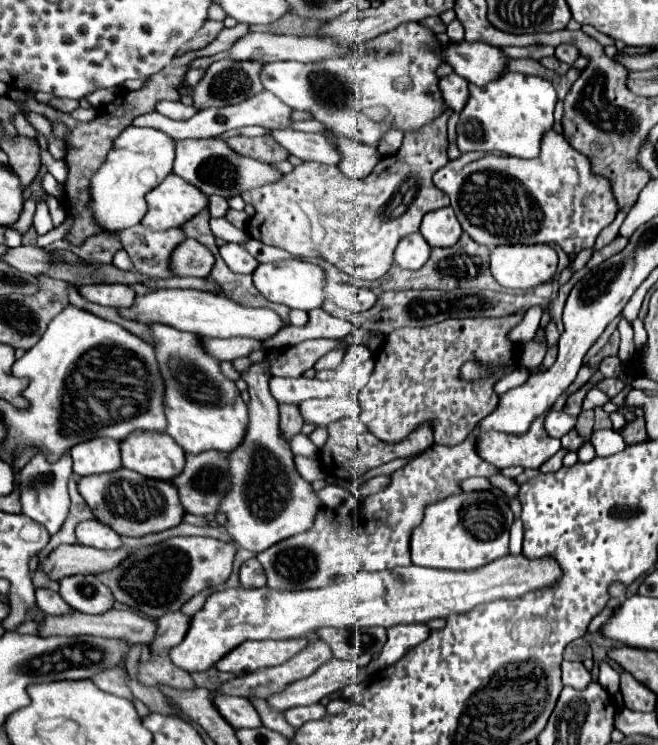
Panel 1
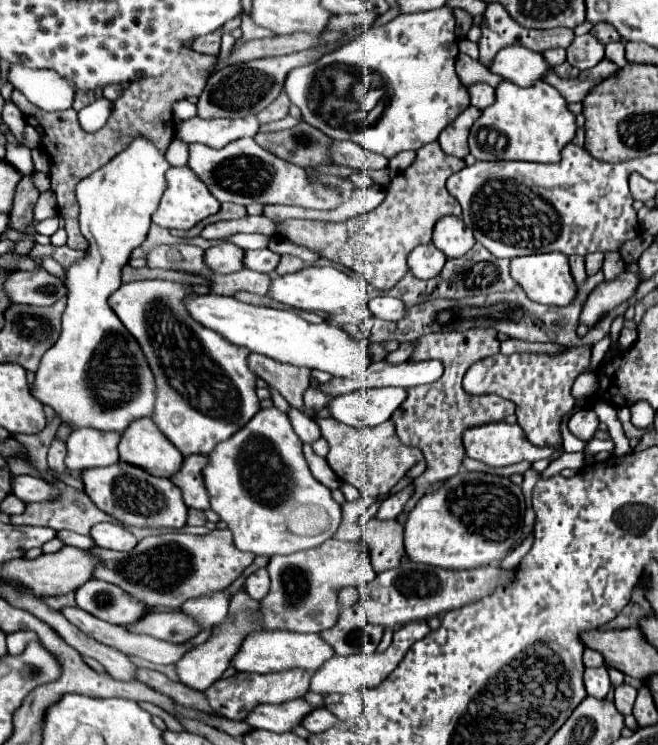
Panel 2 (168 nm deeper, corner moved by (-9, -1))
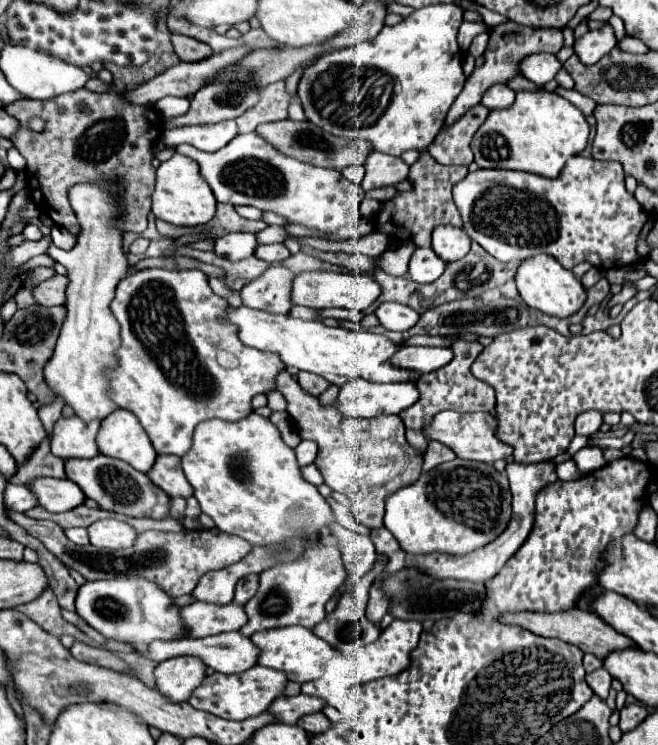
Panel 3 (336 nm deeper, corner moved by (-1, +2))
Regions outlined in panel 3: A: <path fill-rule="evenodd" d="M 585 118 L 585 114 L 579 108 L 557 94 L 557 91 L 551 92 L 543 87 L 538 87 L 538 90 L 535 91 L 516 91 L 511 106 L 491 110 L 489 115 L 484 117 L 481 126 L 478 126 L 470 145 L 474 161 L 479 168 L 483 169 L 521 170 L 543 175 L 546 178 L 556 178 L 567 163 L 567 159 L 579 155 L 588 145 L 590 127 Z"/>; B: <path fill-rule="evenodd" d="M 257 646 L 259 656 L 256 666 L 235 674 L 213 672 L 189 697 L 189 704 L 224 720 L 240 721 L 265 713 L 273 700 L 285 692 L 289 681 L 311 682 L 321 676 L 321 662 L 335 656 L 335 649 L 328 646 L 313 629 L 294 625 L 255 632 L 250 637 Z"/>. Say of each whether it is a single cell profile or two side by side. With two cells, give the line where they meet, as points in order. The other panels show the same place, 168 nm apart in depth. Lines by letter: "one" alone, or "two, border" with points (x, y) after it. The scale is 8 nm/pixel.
A: one
B: two, border (256, 665), (281, 671), (290, 680)

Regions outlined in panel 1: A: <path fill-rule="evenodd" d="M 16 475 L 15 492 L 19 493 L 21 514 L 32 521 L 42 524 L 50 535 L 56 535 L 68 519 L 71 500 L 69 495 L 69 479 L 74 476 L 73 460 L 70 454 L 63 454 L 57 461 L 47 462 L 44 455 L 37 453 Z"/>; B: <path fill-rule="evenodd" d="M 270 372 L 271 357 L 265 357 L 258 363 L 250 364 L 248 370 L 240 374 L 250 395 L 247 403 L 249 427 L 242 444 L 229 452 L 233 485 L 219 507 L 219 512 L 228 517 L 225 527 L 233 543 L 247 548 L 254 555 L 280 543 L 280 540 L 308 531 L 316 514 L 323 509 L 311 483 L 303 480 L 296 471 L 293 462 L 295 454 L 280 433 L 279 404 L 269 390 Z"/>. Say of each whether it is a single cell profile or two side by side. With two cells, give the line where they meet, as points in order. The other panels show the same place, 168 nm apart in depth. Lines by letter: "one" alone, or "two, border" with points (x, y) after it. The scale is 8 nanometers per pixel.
A: one
B: one

